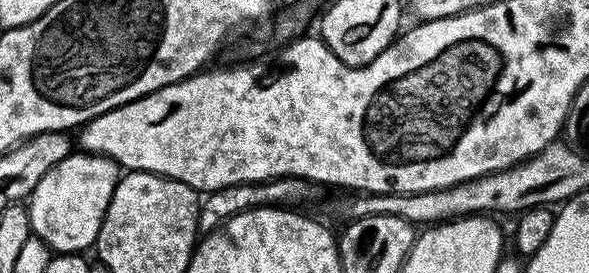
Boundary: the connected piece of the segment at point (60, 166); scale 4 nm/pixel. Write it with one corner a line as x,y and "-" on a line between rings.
73,151
66,159
62,159
34,187
27,198
28,218
35,236
43,239
53,254
83,254
83,249
91,250
98,239
98,231
102,227
102,219
110,207
110,199
114,195
114,187
119,183
122,170
115,161

